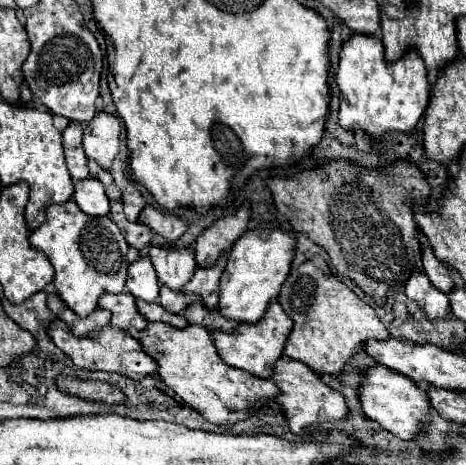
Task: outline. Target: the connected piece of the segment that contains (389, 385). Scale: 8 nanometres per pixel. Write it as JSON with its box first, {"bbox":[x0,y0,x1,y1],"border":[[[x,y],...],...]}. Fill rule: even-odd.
{"bbox":[357,364,431,440],"border":[[[381,364],[365,370],[365,376],[357,388],[357,394],[361,400],[363,414],[367,418],[379,422],[385,430],[399,436],[401,440],[415,438],[419,434],[419,430],[423,430],[425,424],[429,422],[431,406],[429,406],[427,392],[419,390],[413,380],[409,380],[403,374],[397,374],[397,372],[381,366]]]}

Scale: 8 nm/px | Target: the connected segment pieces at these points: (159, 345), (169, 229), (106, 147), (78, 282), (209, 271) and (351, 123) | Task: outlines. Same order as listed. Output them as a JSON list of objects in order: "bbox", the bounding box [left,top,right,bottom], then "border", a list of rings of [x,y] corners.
[{"bbox":[127,322,277,424],"border":[[[155,322],[155,324],[147,324],[145,330],[137,332],[133,328],[127,330],[133,338],[137,338],[137,342],[143,346],[143,350],[157,362],[157,372],[163,380],[163,384],[167,388],[171,388],[183,402],[187,402],[191,408],[195,408],[197,412],[201,412],[209,422],[221,424],[221,422],[239,422],[245,420],[253,414],[253,408],[257,404],[261,404],[263,400],[273,400],[277,394],[277,386],[273,386],[271,380],[267,378],[253,378],[253,374],[239,370],[239,368],[231,368],[229,364],[225,364],[217,350],[215,344],[211,340],[211,334],[203,328],[203,326],[187,326],[187,328],[173,328],[169,324],[163,322]]]},{"bbox":[139,206,187,244],"border":[[[145,206],[139,214],[139,220],[169,244],[173,244],[187,230],[187,224],[181,222],[177,216],[165,214],[153,206]]]},{"bbox":[83,112,121,170],"border":[[[97,112],[83,132],[83,150],[87,158],[93,158],[101,168],[109,170],[113,158],[119,154],[119,132],[121,122],[117,116]]]},{"bbox":[29,200,129,316],"border":[[[75,200],[51,204],[47,208],[47,220],[31,232],[29,242],[51,260],[55,268],[55,290],[75,314],[89,316],[103,292],[123,292],[129,246],[109,216],[89,216],[81,212]]]},{"bbox":[181,254,227,310],"border":[[[221,254],[217,258],[215,266],[197,268],[193,278],[181,290],[185,290],[185,294],[193,292],[193,294],[201,296],[207,308],[211,308],[211,310],[217,308],[217,302],[219,302],[219,278],[221,278],[225,266],[227,266],[227,256]]]},{"bbox":[335,34,429,138],"border":[[[351,34],[343,42],[335,84],[339,88],[339,124],[345,130],[359,126],[373,138],[391,130],[413,132],[429,102],[427,70],[421,56],[409,50],[397,62],[387,62],[383,42],[377,36]]]}]

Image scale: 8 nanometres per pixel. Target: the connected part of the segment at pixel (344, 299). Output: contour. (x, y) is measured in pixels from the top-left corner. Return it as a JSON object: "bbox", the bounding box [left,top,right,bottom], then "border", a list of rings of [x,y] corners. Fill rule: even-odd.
{"bbox":[277,256,389,374],"border":[[[313,256],[311,260],[299,264],[297,270],[291,270],[277,300],[287,316],[291,316],[295,322],[283,352],[289,358],[307,364],[311,370],[323,370],[325,374],[343,372],[347,358],[363,348],[367,338],[389,338],[389,332],[375,310],[351,288],[347,288],[335,274],[331,274],[327,262],[321,256]]]}

